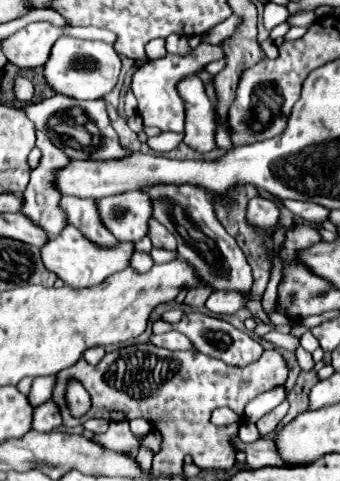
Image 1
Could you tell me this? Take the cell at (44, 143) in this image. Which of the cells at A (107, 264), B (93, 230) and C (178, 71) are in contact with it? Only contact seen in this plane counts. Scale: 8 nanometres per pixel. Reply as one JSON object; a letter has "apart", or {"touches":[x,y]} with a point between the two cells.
{"A":{"touches":[59,233]},"B":{"touches":[62,210]},"C":"apart"}

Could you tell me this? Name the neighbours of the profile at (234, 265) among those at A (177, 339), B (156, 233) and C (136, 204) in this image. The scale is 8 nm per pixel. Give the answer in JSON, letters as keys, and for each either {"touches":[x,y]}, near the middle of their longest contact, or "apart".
{"A":"apart","B":{"touches":[167,230]},"C":{"touches":[150,200]}}

